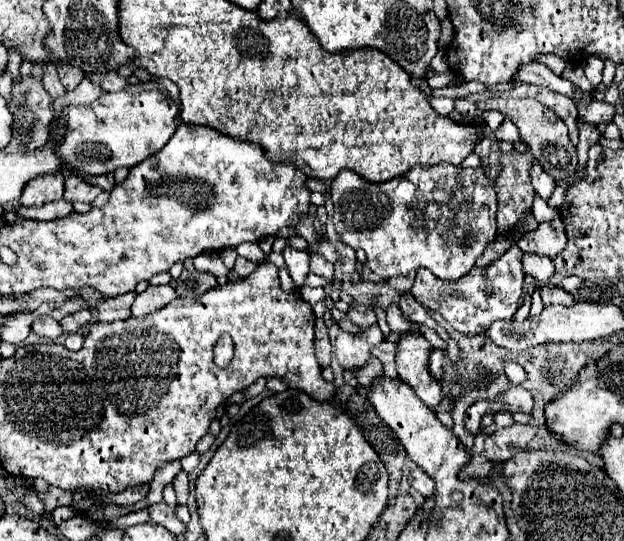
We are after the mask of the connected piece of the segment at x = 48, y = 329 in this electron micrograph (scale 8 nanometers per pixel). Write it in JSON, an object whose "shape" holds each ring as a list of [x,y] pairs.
{"shape":[[[39,316],[39,318],[33,322],[31,330],[33,330],[37,336],[49,338],[49,340],[57,340],[57,338],[63,334],[63,330],[59,328],[59,322],[53,320],[51,316]]]}

